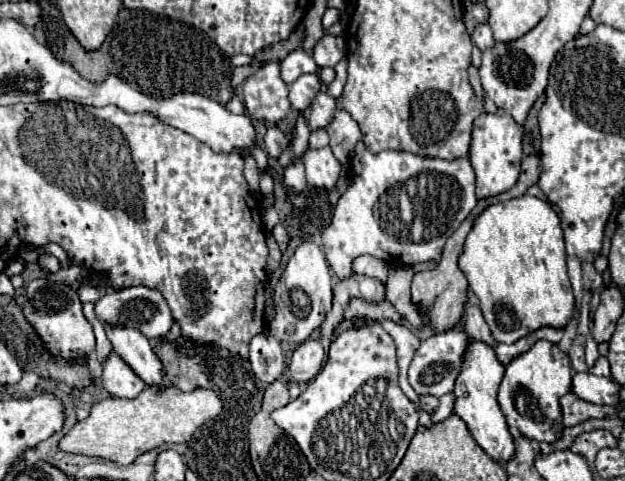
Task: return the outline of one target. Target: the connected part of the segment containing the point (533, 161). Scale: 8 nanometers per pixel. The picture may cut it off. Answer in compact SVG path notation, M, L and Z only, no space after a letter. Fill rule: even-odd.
M528 155L528 157L524 157L518 183L516 183L512 189L508 189L506 193L502 193L498 199L500 199L500 201L506 201L506 199L512 199L512 197L524 195L530 185L538 183L538 177L540 177L540 159L538 159L538 155Z

